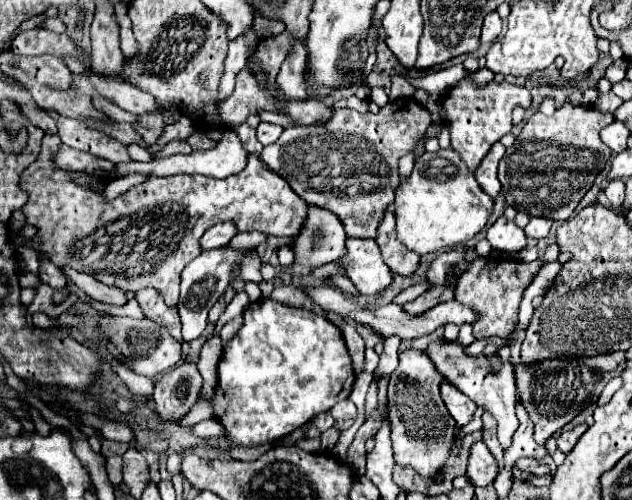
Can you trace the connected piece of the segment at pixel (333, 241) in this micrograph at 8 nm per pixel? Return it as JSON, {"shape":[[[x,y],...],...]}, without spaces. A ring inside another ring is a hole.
{"shape":[[[308,204],[308,214],[306,220],[302,224],[300,234],[292,240],[290,244],[292,252],[294,252],[294,264],[290,268],[282,266],[282,272],[288,274],[298,274],[298,276],[308,276],[312,274],[312,270],[330,264],[330,262],[338,262],[346,256],[346,232],[344,226],[340,222],[338,216],[334,216],[334,212],[320,208],[320,206],[312,206]]]}

